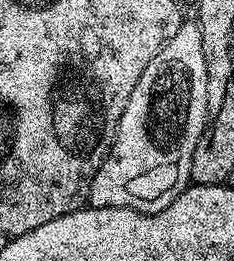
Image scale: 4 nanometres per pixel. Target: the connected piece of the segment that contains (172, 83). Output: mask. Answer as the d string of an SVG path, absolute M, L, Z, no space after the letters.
M182 21L180 28L162 46L161 51L147 64L127 108L117 125L117 135L113 138L113 149L95 172L89 185L90 206L120 206L122 210L138 210L141 214L154 214L171 200L175 200L186 186L190 185L191 160L195 148L205 131L207 112L207 60L203 56L203 36L196 21Z

